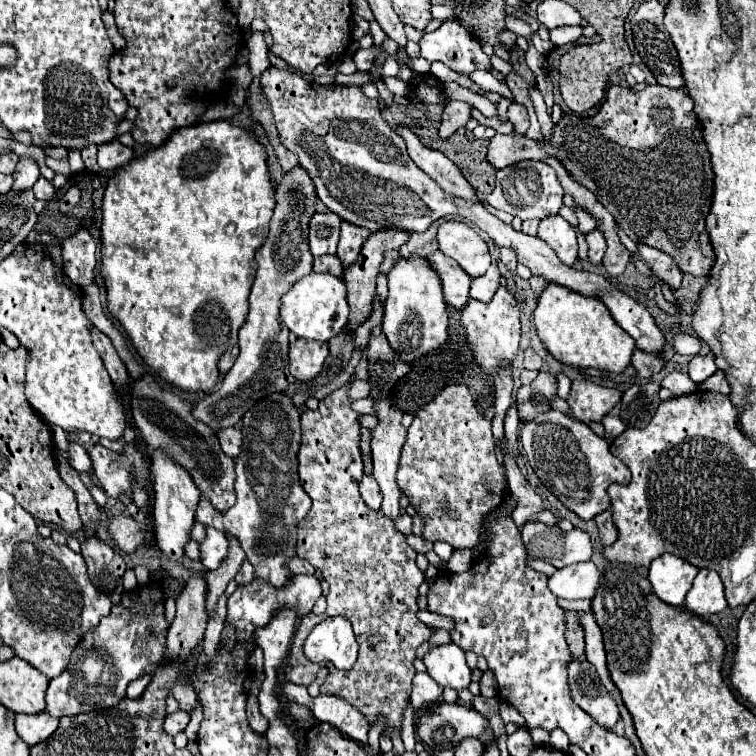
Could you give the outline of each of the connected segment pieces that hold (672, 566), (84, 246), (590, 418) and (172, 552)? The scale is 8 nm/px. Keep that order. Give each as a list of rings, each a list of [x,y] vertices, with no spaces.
[[[663,554],[651,562],[649,580],[653,592],[671,606],[683,606],[687,592],[691,590],[693,578],[697,576],[699,568],[673,556]]]
[[[79,230],[63,242],[63,262],[67,276],[81,288],[95,284],[95,242],[87,230]]]
[[[573,380],[571,392],[567,396],[569,416],[575,416],[579,422],[601,422],[605,414],[621,400],[621,392],[613,388],[603,388],[593,382]]]
[[[163,450],[151,452],[151,472],[153,472],[153,490],[155,490],[153,524],[155,524],[157,546],[163,552],[163,556],[177,562],[179,558],[183,558],[183,548],[191,540],[189,530],[195,522],[195,510],[201,492],[197,490],[189,472],[183,466],[179,466],[171,456],[167,456]]]

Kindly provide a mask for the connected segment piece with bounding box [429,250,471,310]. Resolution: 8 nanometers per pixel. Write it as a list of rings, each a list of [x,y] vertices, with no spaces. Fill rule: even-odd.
[[[433,252],[429,256],[433,268],[437,268],[437,272],[441,274],[441,282],[443,282],[443,294],[445,294],[445,302],[449,306],[453,306],[455,310],[463,310],[465,304],[469,302],[469,284],[471,284],[471,276],[465,274],[465,270],[455,264],[449,256],[443,256],[443,252]]]

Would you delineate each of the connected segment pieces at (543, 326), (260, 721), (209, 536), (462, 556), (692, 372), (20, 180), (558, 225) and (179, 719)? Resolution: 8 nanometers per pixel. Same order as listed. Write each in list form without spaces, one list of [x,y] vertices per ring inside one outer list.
[[[547,284],[533,312],[533,322],[545,350],[561,364],[621,374],[631,362],[635,340],[615,324],[607,306],[597,298],[581,296],[559,284]]]
[[[249,696],[249,698],[247,698],[247,718],[249,718],[251,728],[253,728],[257,734],[265,734],[265,732],[267,732],[269,722],[267,722],[267,718],[259,712],[257,696]]]
[[[205,528],[205,540],[199,542],[199,552],[201,552],[201,564],[211,570],[217,568],[223,560],[223,556],[227,556],[227,538],[221,530],[215,528]]]
[[[457,549],[447,562],[447,571],[450,573],[463,573],[473,565],[473,552],[469,549]]]
[[[699,354],[699,356],[693,356],[691,362],[689,362],[689,378],[695,384],[701,384],[709,376],[713,376],[715,372],[717,372],[717,366],[715,366],[715,356],[713,354],[707,354],[707,356]]]
[[[19,156],[19,164],[13,172],[15,184],[13,190],[23,190],[23,188],[31,188],[37,180],[39,180],[39,166],[31,156]]]
[[[557,214],[547,220],[541,220],[537,236],[551,246],[551,250],[559,256],[563,264],[573,266],[577,258],[577,234],[565,218]]]
[[[177,710],[177,712],[173,712],[173,714],[169,714],[169,716],[165,718],[163,730],[165,730],[169,736],[175,736],[175,734],[179,734],[179,732],[185,730],[187,722],[189,722],[189,716],[187,716],[185,712],[179,712],[179,710]]]

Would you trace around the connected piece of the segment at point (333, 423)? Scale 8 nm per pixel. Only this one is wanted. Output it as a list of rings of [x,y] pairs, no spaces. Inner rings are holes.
[[[343,386],[331,392],[319,402],[315,412],[307,410],[301,416],[301,448],[297,454],[299,482],[311,496],[311,510],[297,526],[295,554],[321,570],[331,590],[327,594],[327,610],[321,616],[307,616],[297,624],[283,674],[285,680],[293,684],[309,686],[323,666],[305,660],[305,638],[317,622],[345,616],[353,624],[359,656],[351,670],[327,668],[329,674],[321,684],[321,694],[345,698],[365,714],[369,724],[375,724],[379,714],[385,716],[385,734],[389,736],[393,728],[399,730],[403,710],[409,702],[411,678],[415,676],[415,650],[431,636],[431,630],[415,616],[417,588],[423,582],[423,572],[415,564],[417,552],[407,544],[391,518],[367,508],[359,496],[359,480],[363,478],[359,450],[361,426],[357,422],[359,414],[349,406],[347,388],[349,386]]]

